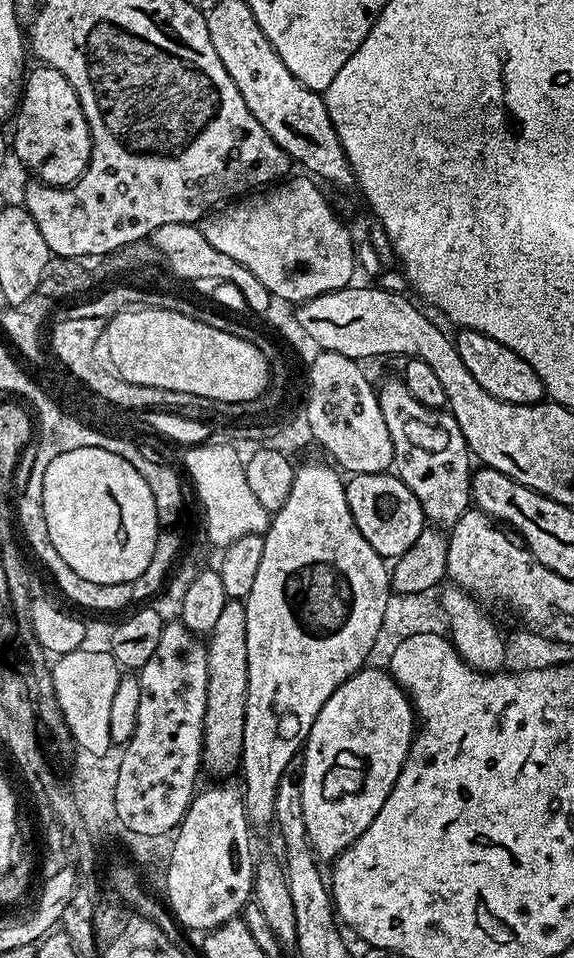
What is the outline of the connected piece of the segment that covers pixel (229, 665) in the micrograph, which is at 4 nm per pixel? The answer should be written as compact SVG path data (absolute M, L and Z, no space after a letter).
M228 599L222 606L222 615L214 621L214 630L207 633L208 682L206 686L206 718L204 719L204 759L202 768L205 773L216 778L228 778L240 766L242 754L242 734L246 718L246 690L248 689L248 663L246 662L246 610L244 600Z

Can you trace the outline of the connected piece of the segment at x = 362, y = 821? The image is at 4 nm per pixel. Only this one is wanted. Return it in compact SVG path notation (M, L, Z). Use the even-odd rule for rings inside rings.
M365 666L342 682L326 706L318 710L314 726L302 749L304 772L299 773L302 786L302 814L306 814L306 830L312 843L312 851L321 861L335 861L360 835L382 810L402 766L408 761L414 735L414 709L404 689L392 679L387 671Z

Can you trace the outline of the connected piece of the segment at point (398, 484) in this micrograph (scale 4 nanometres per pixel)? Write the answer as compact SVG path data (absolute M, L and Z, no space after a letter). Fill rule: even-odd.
M391 471L349 475L344 489L354 526L358 526L362 538L374 546L378 555L395 558L406 554L406 550L418 542L418 534L422 534L426 526L424 511L422 506L418 506L418 498L410 494L410 486L406 486L406 482L399 480Z

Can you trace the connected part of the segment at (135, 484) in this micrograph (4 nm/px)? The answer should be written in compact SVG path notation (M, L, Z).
M84 448L60 454L46 469L42 482L42 506L46 514L48 540L54 546L58 558L86 582L126 583L138 578L150 566L150 558L156 545L156 503L146 478L118 454L109 450Z

